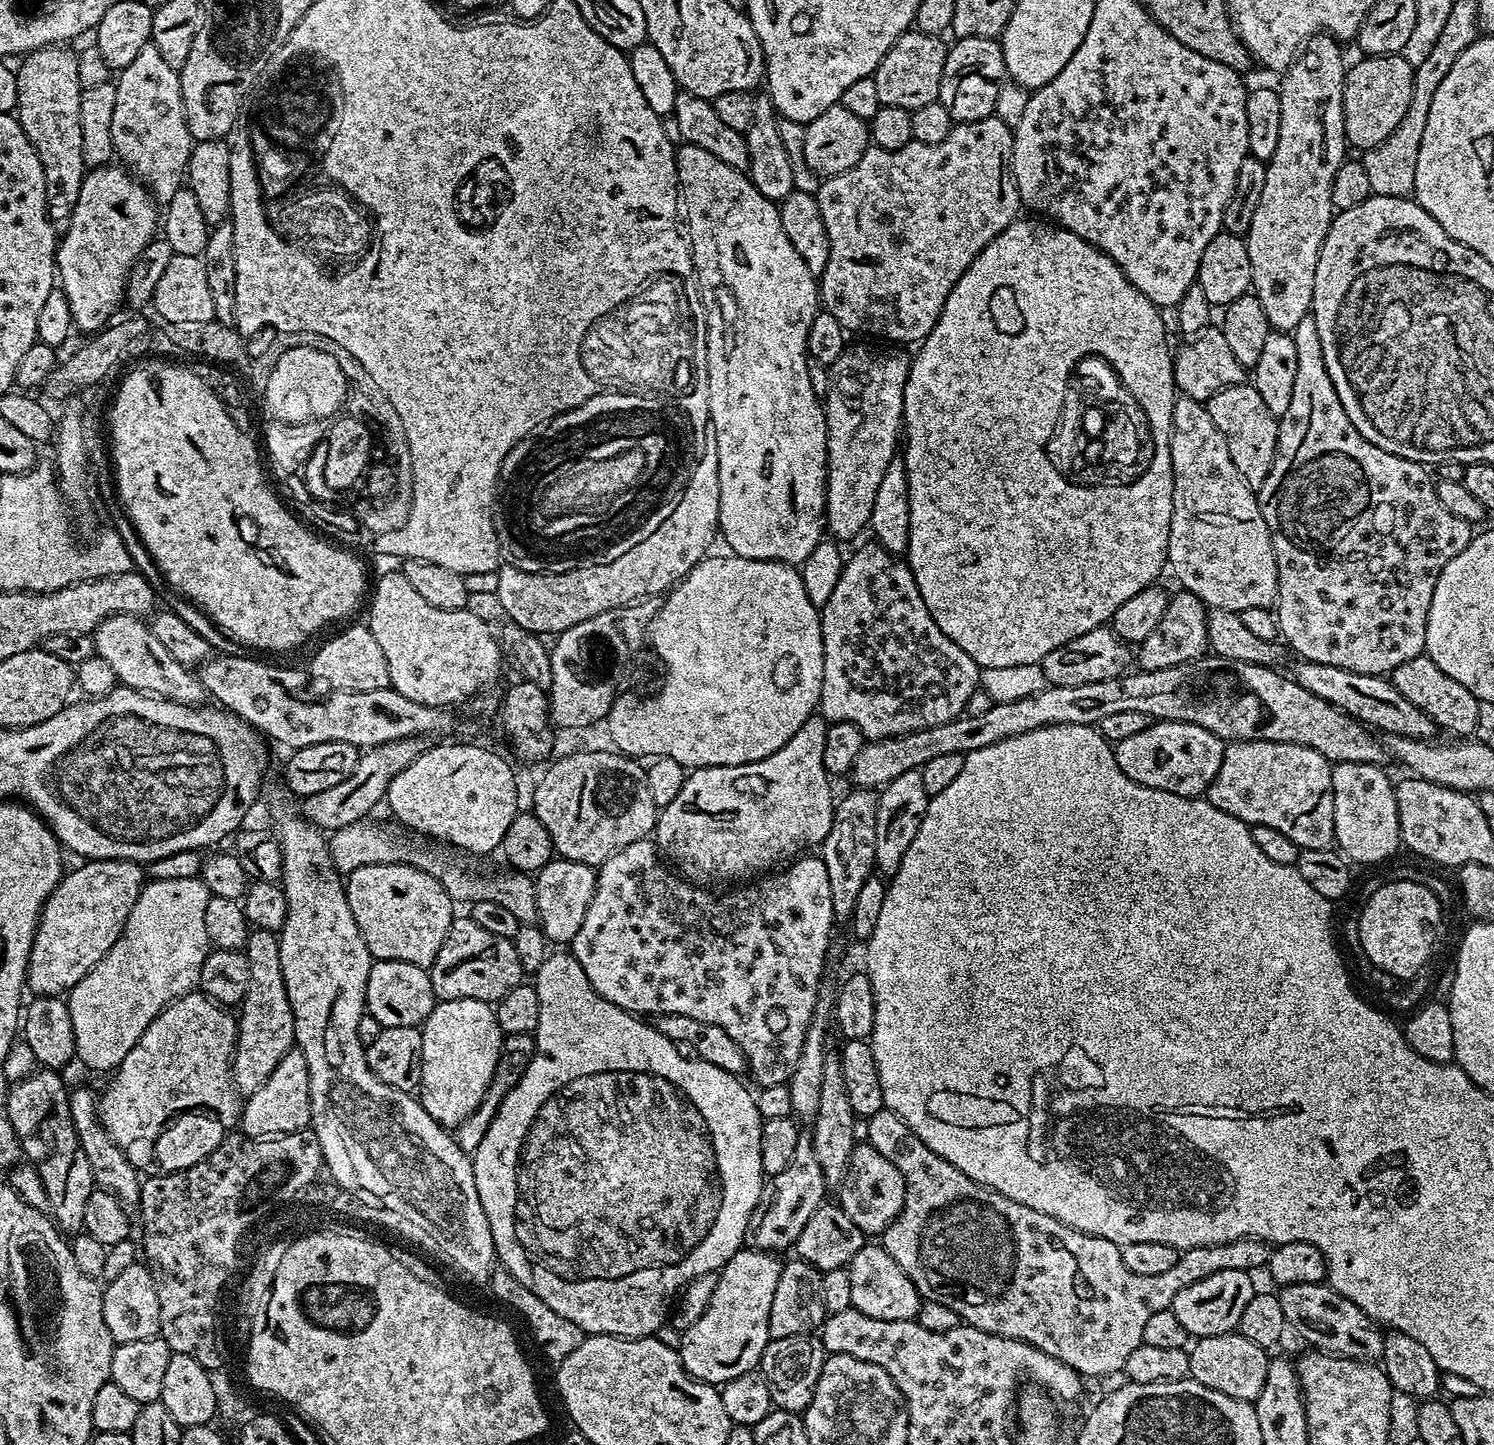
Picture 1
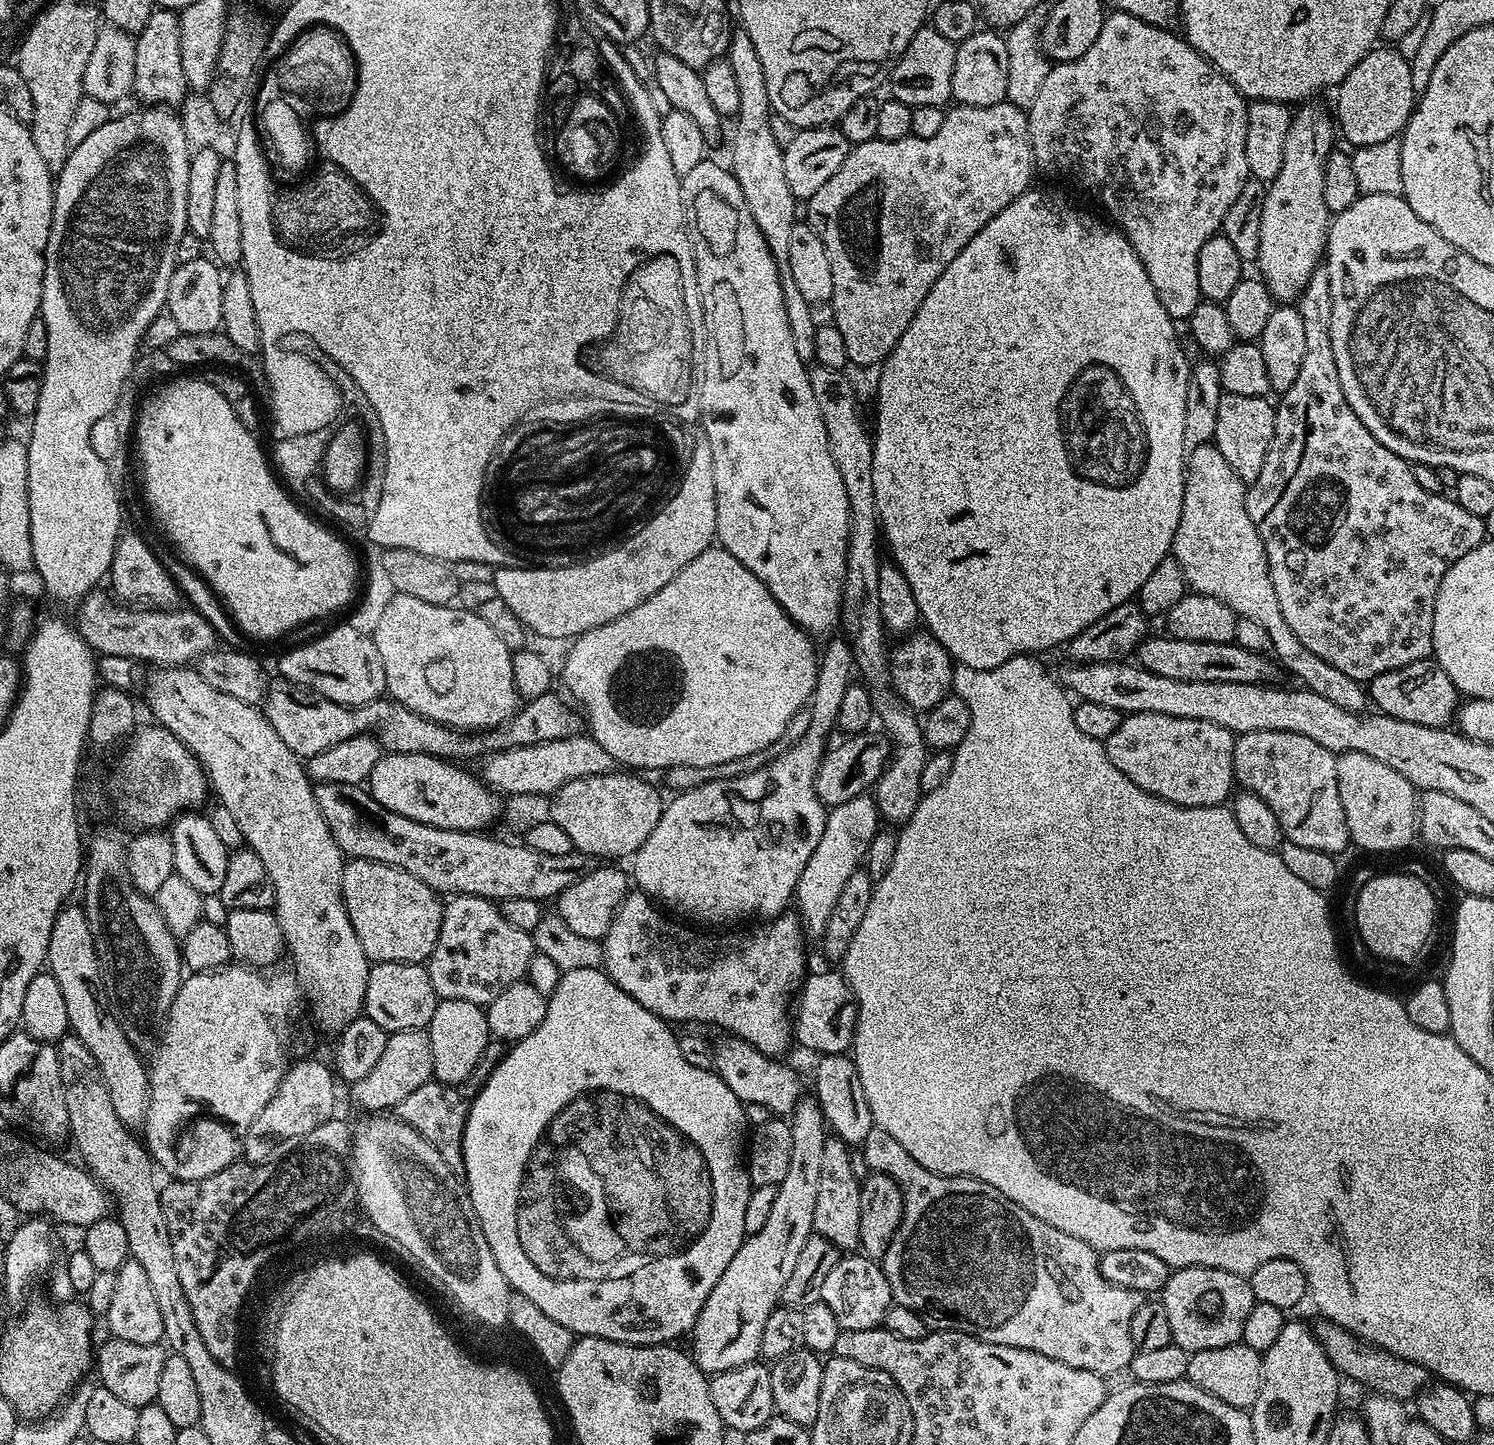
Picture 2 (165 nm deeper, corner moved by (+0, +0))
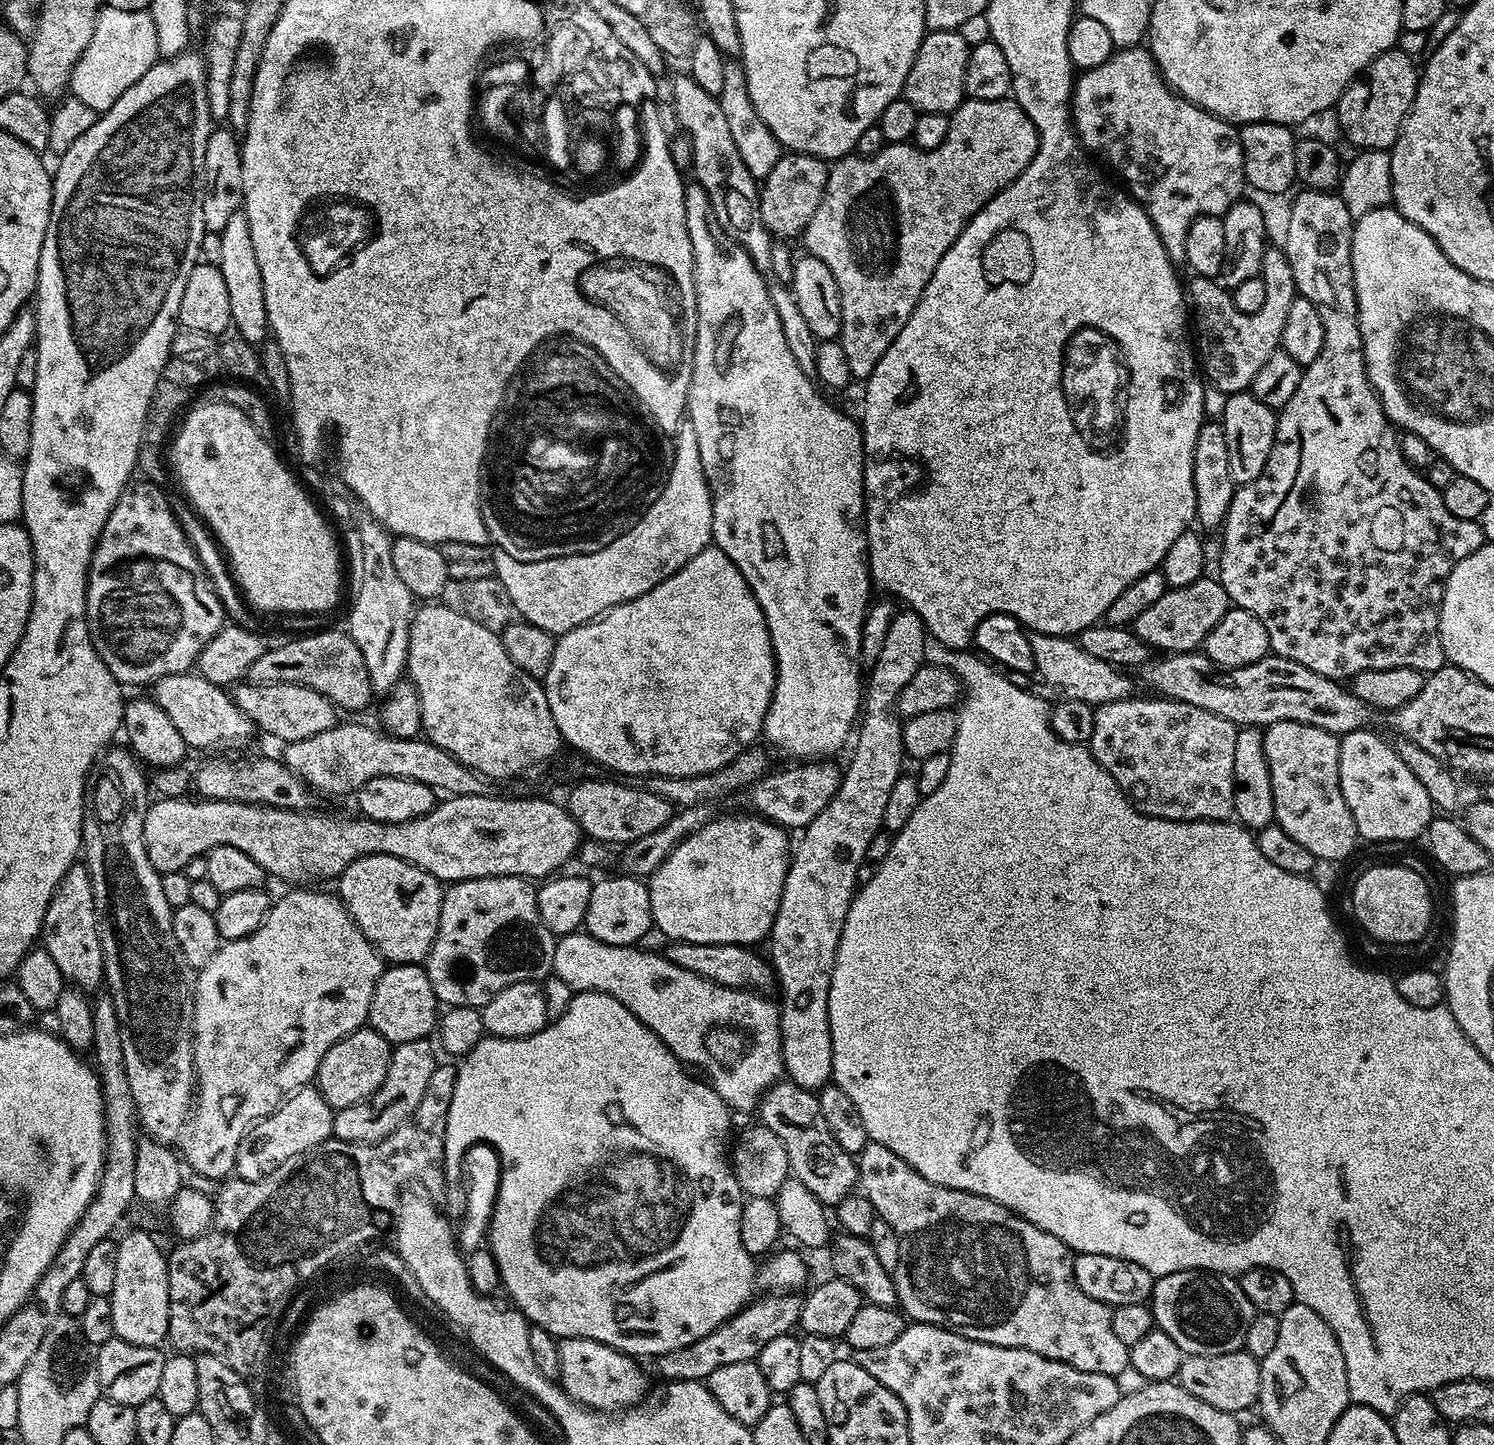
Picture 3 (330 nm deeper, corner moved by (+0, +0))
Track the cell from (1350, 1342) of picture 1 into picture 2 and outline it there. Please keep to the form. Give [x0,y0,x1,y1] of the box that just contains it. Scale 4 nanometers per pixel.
[1314,1318,1430,1402]

